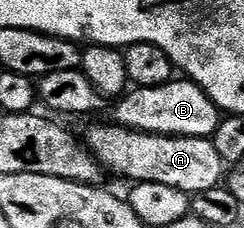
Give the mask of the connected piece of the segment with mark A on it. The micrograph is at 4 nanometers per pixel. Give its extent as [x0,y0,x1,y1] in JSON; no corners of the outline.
[86,122,226,194]

